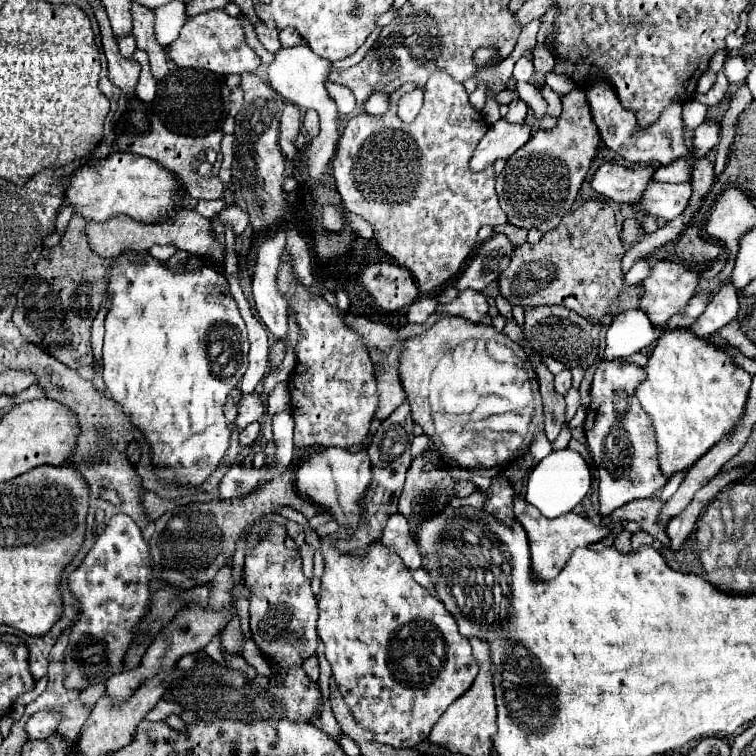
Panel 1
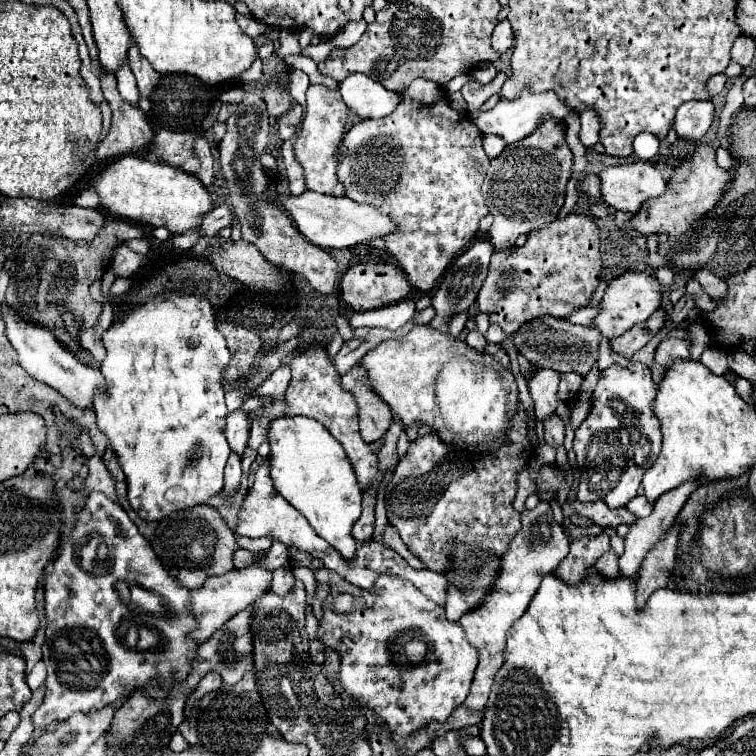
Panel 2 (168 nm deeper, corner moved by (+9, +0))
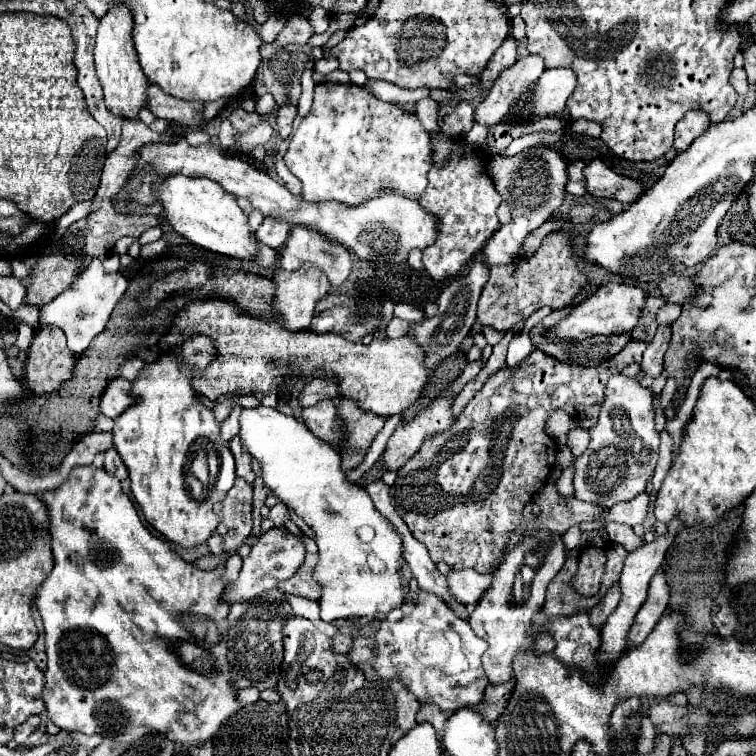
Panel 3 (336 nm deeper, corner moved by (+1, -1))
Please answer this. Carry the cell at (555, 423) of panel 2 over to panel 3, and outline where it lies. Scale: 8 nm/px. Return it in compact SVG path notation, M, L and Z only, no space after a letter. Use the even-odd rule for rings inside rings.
M574 428L574 430L568 432L566 446L572 450L574 456L580 456L580 454L588 448L588 442L590 442L588 430L584 430L584 428Z

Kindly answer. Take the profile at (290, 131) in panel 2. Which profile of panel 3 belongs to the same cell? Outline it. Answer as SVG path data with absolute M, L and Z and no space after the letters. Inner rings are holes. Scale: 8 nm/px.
M286 104L286 106L280 106L278 108L278 132L280 132L282 138L288 138L290 136L292 122L294 122L296 114L298 114L298 110L292 104Z

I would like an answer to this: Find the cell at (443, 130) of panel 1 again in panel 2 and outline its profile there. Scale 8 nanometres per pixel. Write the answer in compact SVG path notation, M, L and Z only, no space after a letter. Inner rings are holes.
M418 79L402 93L402 103L394 113L380 119L364 119L348 129L344 135L344 153L340 153L338 173L350 199L370 203L396 221L400 229L384 237L386 247L398 259L408 281L420 291L428 291L434 287L448 263L474 241L480 219L488 215L488 207L480 191L488 163L490 159L482 149L482 133L476 125L448 105L442 87L434 81Z

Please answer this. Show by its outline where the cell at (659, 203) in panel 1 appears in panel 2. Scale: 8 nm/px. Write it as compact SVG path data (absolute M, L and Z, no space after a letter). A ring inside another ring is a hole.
M646 161L620 165L620 167L606 167L598 173L602 189L600 199L618 209L636 213L646 199L660 197L666 189L666 179L662 173Z

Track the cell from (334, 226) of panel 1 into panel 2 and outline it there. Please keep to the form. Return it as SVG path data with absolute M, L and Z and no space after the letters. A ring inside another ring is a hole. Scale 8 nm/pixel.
M304 191L302 195L294 197L294 195L276 195L276 203L290 213L290 217L294 219L296 229L314 245L322 247L322 249L348 249L360 243L366 243L370 239L380 239L384 235L390 235L396 231L396 223L380 213L378 209L374 209L372 205L364 205L364 203L356 203L348 197L332 197L332 195L322 195L322 193L314 193L314 191Z

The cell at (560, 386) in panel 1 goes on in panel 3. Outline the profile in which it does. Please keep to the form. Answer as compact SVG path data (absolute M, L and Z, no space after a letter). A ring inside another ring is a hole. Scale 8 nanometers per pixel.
M556 410L556 414L550 414L550 418L548 418L548 422L546 422L548 434L550 434L554 440L558 440L558 444L564 444L566 434L568 434L572 428L576 428L574 418L572 418L570 414L564 414L562 410Z

